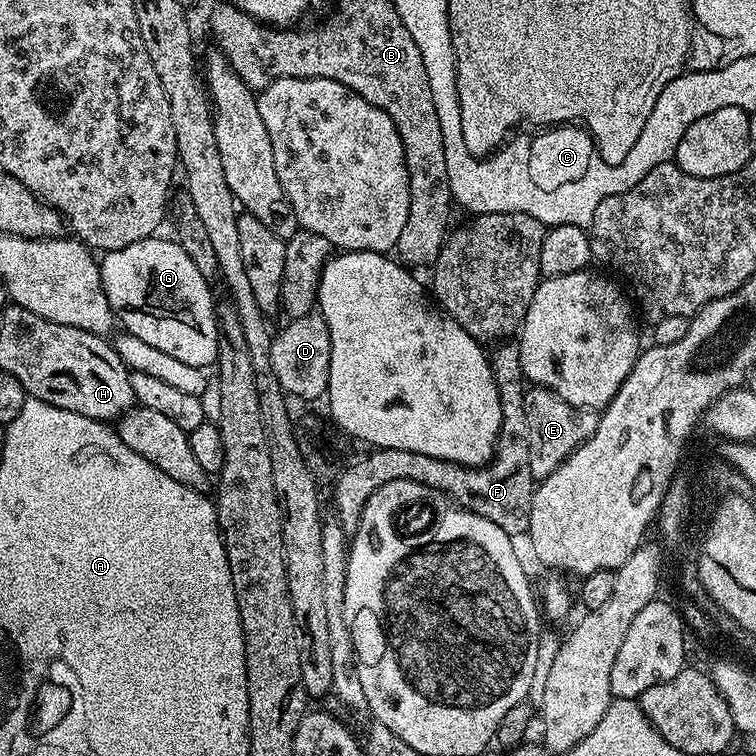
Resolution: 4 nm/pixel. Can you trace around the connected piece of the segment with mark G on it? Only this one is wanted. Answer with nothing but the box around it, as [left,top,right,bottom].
[100,238,220,369]

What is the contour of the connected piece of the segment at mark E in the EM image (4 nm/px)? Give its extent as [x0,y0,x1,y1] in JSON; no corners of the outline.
[524,386,600,478]

